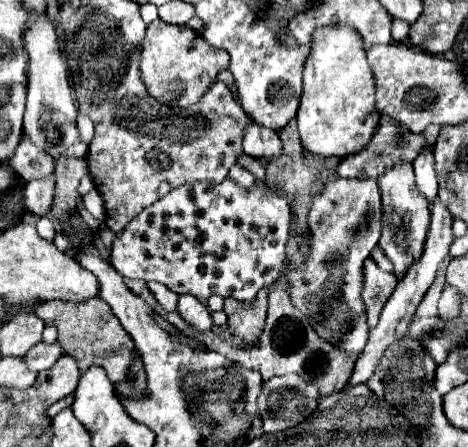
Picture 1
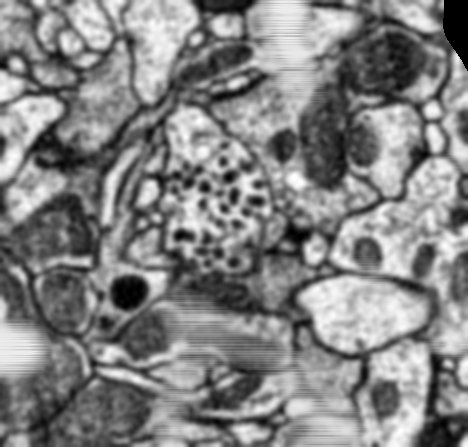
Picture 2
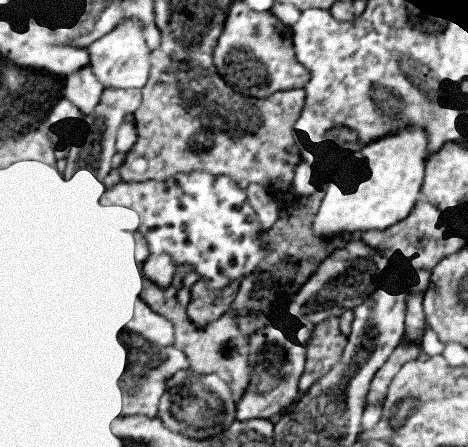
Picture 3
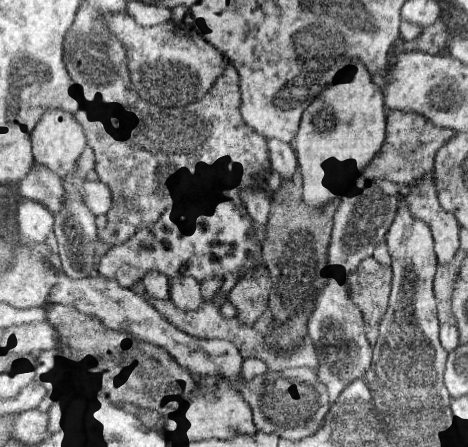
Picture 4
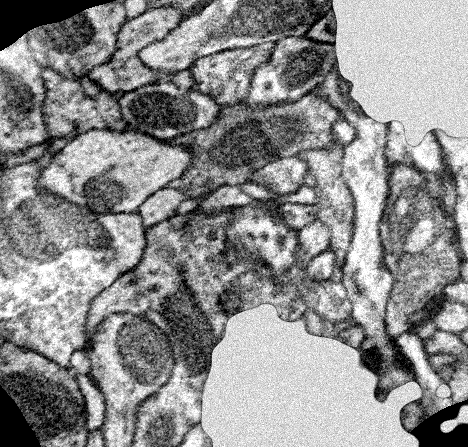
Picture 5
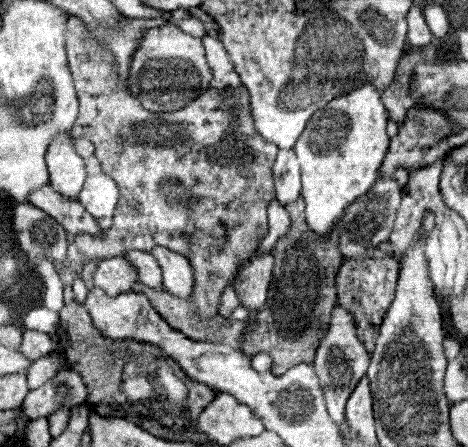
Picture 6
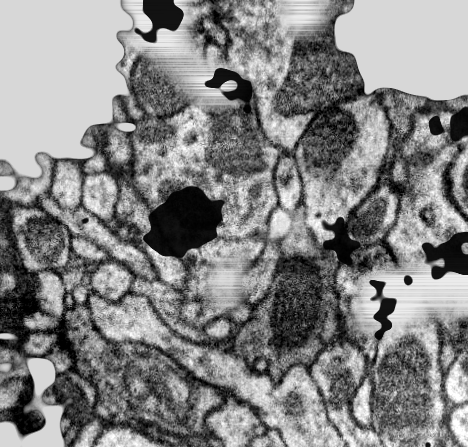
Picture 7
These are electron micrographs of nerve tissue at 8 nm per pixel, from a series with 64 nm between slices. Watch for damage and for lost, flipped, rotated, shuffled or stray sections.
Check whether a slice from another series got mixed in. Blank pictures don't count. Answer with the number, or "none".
none

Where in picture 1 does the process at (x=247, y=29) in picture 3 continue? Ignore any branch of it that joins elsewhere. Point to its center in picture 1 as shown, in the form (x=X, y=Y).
(x=177, y=65)

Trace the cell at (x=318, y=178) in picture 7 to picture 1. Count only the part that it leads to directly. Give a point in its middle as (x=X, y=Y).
(x=338, y=116)

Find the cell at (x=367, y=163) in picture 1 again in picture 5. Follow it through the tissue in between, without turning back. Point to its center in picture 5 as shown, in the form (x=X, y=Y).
(x=70, y=106)

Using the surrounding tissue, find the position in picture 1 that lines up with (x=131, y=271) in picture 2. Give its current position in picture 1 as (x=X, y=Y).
(x=267, y=332)

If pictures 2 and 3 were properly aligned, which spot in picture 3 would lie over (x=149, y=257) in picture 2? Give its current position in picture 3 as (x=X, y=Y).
(x=211, y=312)

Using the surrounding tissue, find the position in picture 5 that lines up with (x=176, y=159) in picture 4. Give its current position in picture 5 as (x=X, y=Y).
(x=206, y=306)

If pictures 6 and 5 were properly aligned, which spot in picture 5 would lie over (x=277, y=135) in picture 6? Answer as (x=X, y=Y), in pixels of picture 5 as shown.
(x=136, y=229)

